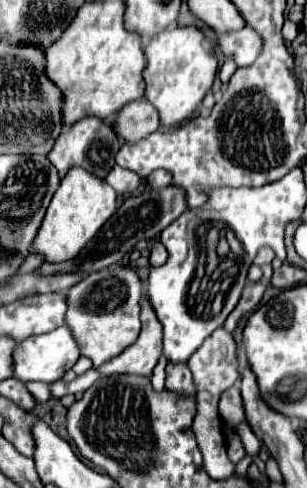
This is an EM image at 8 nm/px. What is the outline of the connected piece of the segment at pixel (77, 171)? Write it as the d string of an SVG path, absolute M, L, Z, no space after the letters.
M71 168L61 180L47 208L43 224L33 240L35 252L41 254L43 260L49 264L73 260L85 248L85 244L99 232L99 228L113 216L117 208L115 200L117 192L105 180L93 176L91 172L85 172L83 168Z

